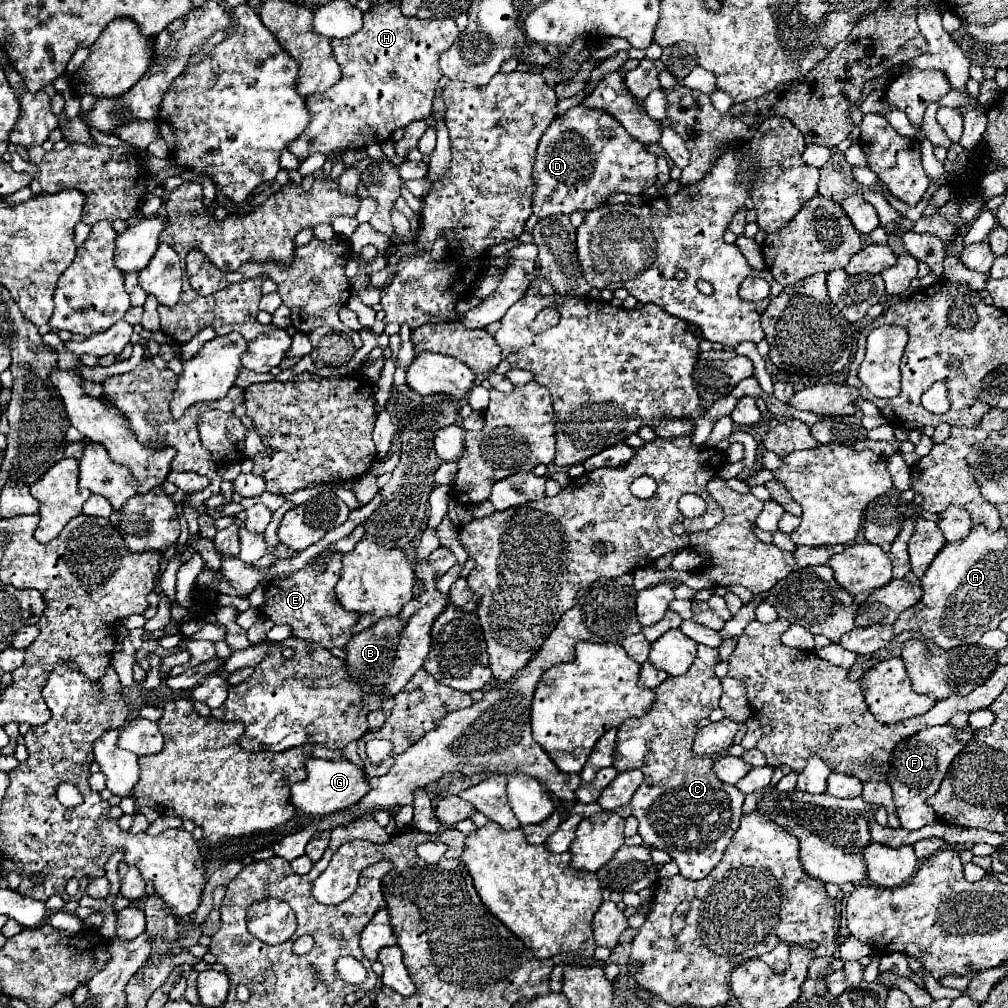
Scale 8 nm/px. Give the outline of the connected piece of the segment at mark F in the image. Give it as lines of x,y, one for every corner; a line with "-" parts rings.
942,725
942,727
928,727
912,735
910,739
902,741
894,749
888,783
894,791
894,805
904,829
914,831
924,825
932,825
936,821
936,813
930,811
926,799
938,791
952,759
964,749
964,745
970,739
972,739
970,727
966,727
964,731
956,731
952,725

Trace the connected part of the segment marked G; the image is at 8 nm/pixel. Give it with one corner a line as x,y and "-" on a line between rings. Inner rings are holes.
308,759
306,771
308,771
308,777
304,781
292,785
290,801
298,811
304,811
308,815
328,815
338,809
356,805
364,797
364,793
368,793
368,789
370,789
366,771
348,759
336,759
336,761

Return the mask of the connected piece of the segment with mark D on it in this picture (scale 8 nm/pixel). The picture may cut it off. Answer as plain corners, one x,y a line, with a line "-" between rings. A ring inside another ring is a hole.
582,105
570,107
554,119
538,143
538,155
534,163
534,215
570,215
574,211
592,211
606,203
614,193
632,193
640,195
656,183
656,155
652,155
644,143
636,141
626,133
626,129
602,109
584,109

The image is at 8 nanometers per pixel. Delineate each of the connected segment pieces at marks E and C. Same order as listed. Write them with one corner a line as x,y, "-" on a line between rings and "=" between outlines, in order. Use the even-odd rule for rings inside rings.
330,547
322,551
322,559
312,559
304,569
282,577
282,579
272,579
266,587
264,593
264,605
262,613
270,617
272,623
288,623
292,627
294,637
306,639
306,641
316,641
322,647
344,647
352,633
352,625
358,621
356,613
348,613
342,609
342,605
336,599
334,585
340,577
340,561
342,561
342,551
332,551
=
698,645
696,659
688,673
668,677
654,689
656,703
648,713
628,719
618,727
614,751
614,767
618,771
638,767
644,773
644,783
630,801
632,815
636,809
638,835
644,839
644,845
666,851
682,869
686,863
700,871
706,867
706,873
710,873
710,863
712,857
716,859
716,853
722,859
724,849
740,825
744,805
744,793
720,783
712,773
712,763
726,753
722,751
712,757
696,757
692,753
696,723
708,718
722,695
720,679
714,673
716,663
718,649

